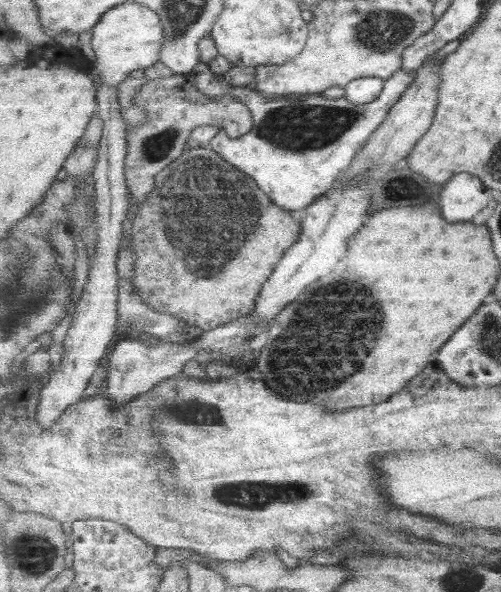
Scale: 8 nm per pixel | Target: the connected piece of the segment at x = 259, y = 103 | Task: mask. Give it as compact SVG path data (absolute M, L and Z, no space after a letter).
M200 62L192 71L194 73L196 85L200 90L211 98L219 98L226 94L232 94L241 102L244 102L253 115L254 127L243 136L230 137L221 129L212 139L210 148L219 153L229 164L235 165L240 171L248 174L256 181L256 185L268 194L280 209L286 209L291 213L300 214L321 195L326 194L334 182L346 171L356 156L361 153L365 143L375 134L375 131L387 120L388 112L405 91L414 83L418 69L401 68L390 79L385 81L383 92L371 104L354 105L345 95L341 98L333 99L322 97L319 93L310 95L292 95L290 99L280 97L270 101L268 95L259 92L254 86L236 87L229 84L223 74L214 73L209 64Z

